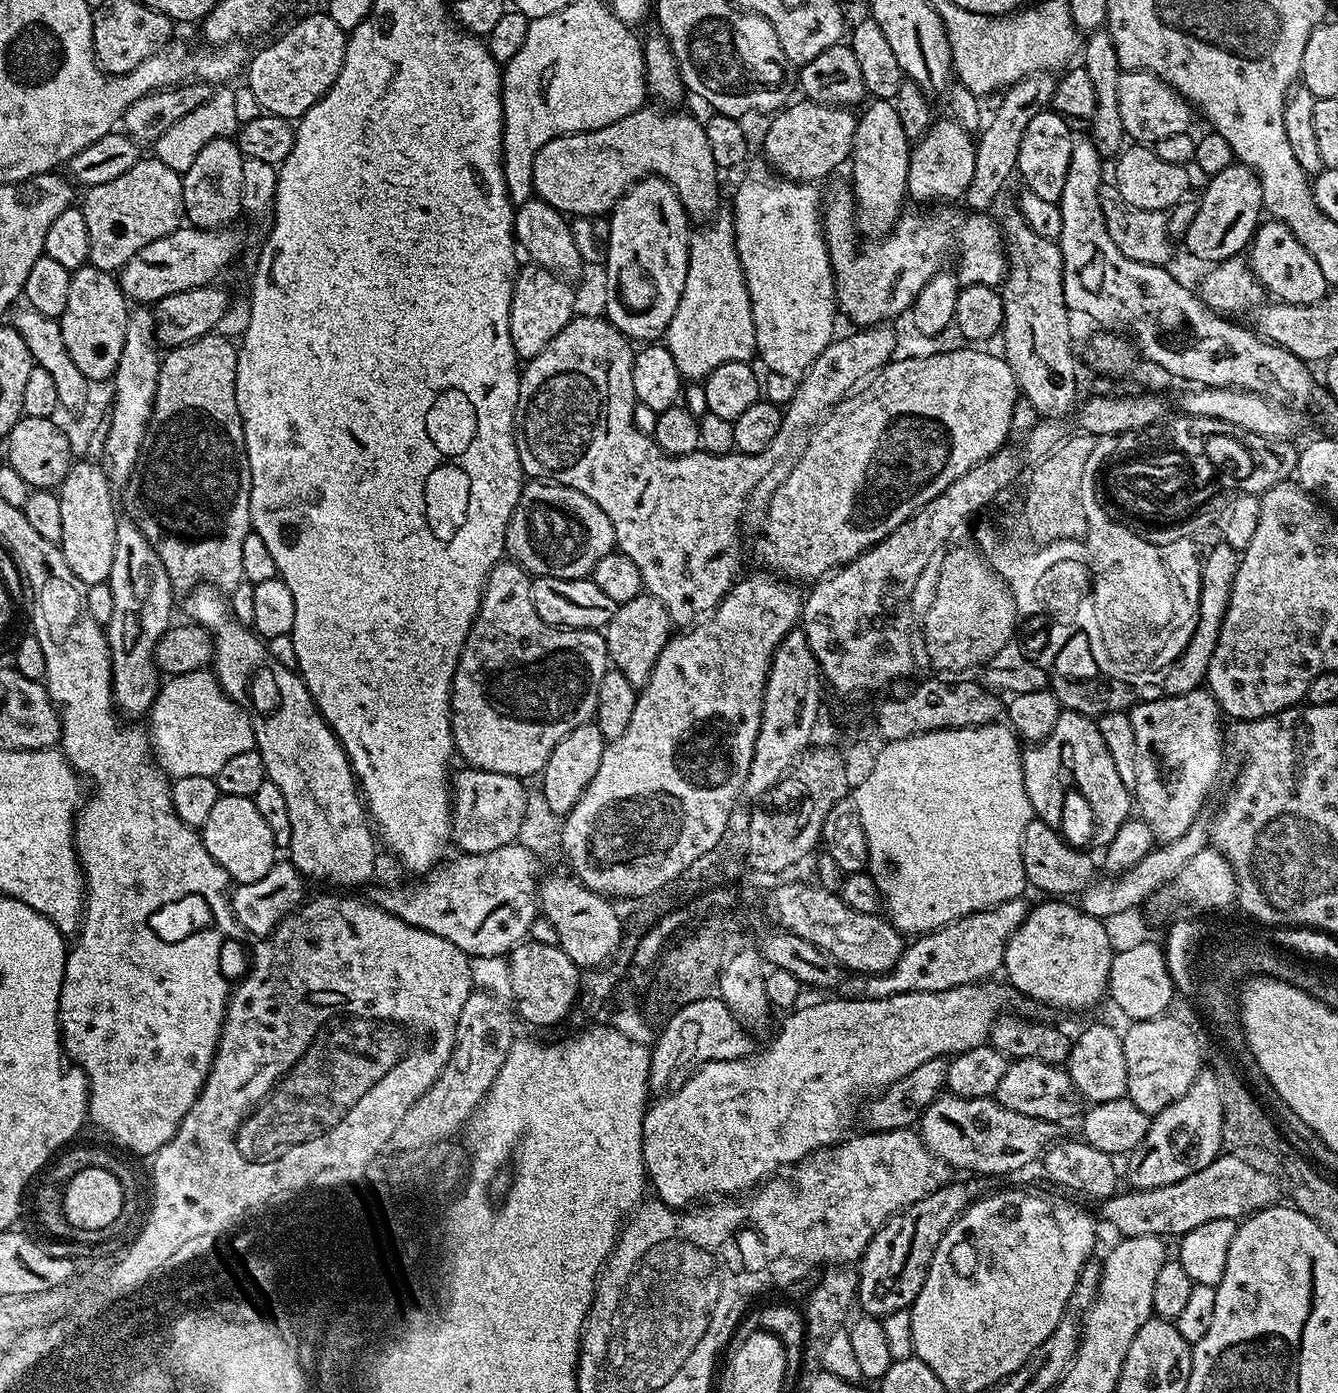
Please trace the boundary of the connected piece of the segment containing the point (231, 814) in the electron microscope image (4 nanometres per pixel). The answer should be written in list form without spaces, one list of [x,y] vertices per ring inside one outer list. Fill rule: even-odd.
[[[221,795],[218,802],[210,809],[202,829],[206,850],[226,870],[229,881],[236,884],[258,882],[272,864],[277,863],[278,849],[274,842],[274,834],[266,827],[262,814],[258,814],[258,806],[254,806],[250,796]]]

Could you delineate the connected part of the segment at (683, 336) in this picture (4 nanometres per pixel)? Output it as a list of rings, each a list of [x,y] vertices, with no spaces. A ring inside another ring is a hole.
[[[724,214],[713,224],[708,222],[696,229],[688,237],[686,286],[682,286],[678,310],[674,310],[666,333],[670,354],[674,354],[681,377],[688,382],[703,381],[726,362],[751,361],[757,355],[754,314],[736,253],[732,217]]]

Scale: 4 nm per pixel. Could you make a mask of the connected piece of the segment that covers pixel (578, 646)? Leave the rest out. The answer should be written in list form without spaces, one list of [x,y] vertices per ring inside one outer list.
[[[505,558],[494,565],[490,570],[487,582],[484,583],[484,597],[480,603],[480,613],[476,615],[476,621],[472,623],[470,634],[462,646],[462,654],[458,658],[458,666],[452,683],[452,742],[455,751],[464,759],[465,765],[480,768],[483,772],[497,772],[498,774],[510,774],[521,778],[535,777],[543,772],[554,746],[570,734],[578,726],[589,723],[596,715],[598,706],[598,686],[602,686],[602,678],[610,670],[608,647],[603,635],[591,628],[557,628],[555,624],[542,622],[538,618],[538,610],[534,610],[532,601],[532,580],[529,573],[525,572],[519,564]]]

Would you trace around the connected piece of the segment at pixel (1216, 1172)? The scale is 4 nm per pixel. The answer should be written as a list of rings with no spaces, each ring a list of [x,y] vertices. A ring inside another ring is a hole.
[[[1221,1154],[1210,1162],[1210,1166],[1202,1166],[1194,1174],[1186,1174],[1173,1184],[1158,1186],[1157,1188],[1135,1188],[1133,1190],[1117,1191],[1114,1196],[1103,1197],[1099,1201],[1099,1219],[1109,1224],[1116,1232],[1121,1232],[1121,1237],[1129,1236],[1158,1236],[1161,1238],[1179,1238],[1185,1236],[1194,1226],[1202,1226],[1205,1222],[1214,1222],[1214,1218],[1230,1218],[1239,1221],[1247,1218],[1254,1212],[1259,1212],[1262,1208],[1271,1208],[1277,1203],[1276,1200],[1282,1196],[1282,1184],[1279,1179],[1275,1180],[1268,1172],[1263,1172],[1260,1168],[1255,1168],[1248,1160],[1243,1160],[1240,1154]]]

